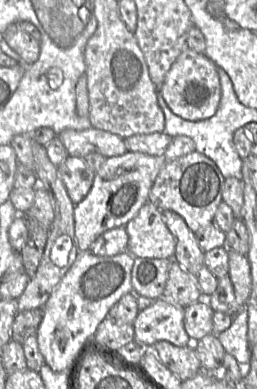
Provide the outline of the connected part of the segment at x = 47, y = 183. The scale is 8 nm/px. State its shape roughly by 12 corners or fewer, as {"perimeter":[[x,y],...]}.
{"perimeter":[[31,138],[54,219],[17,312],[43,308],[79,249],[74,203],[45,146]]}

